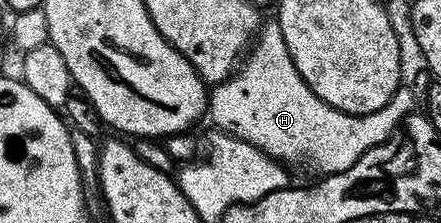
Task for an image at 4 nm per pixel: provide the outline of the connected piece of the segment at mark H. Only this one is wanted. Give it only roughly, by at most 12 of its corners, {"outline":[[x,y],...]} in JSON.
{"outline":[[279,23],[211,89],[217,129],[288,166],[350,170],[413,108],[374,114],[306,86]]}

